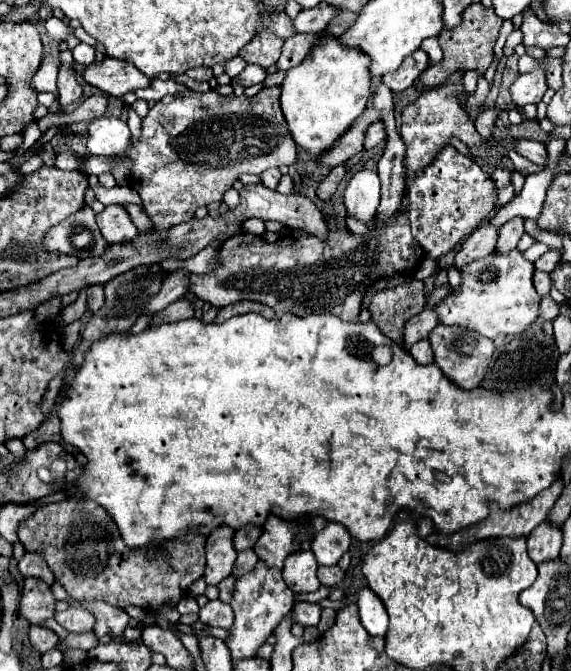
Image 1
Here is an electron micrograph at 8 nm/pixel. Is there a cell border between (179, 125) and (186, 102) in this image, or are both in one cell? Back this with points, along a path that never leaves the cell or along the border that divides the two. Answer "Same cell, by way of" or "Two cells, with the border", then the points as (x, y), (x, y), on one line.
Same cell, by way of (186, 121)

